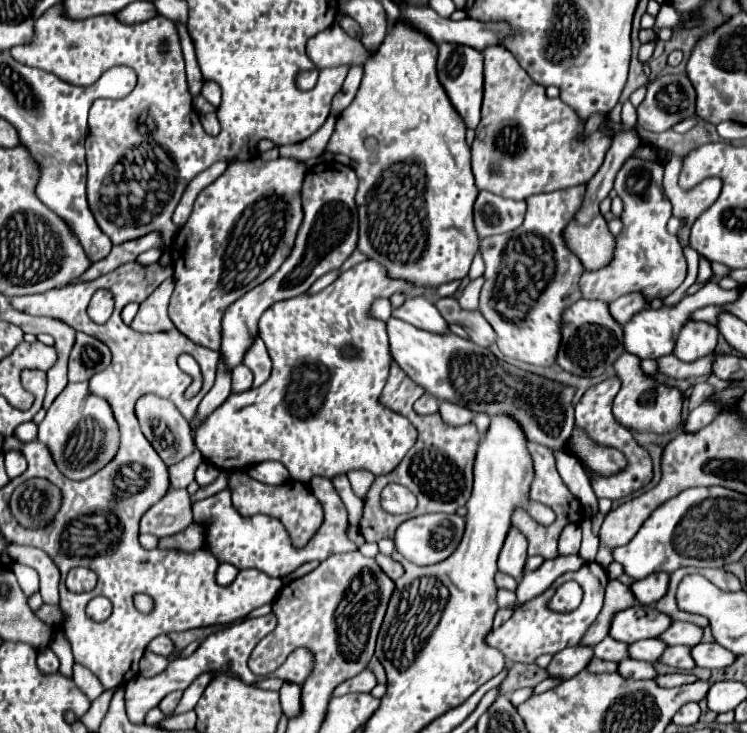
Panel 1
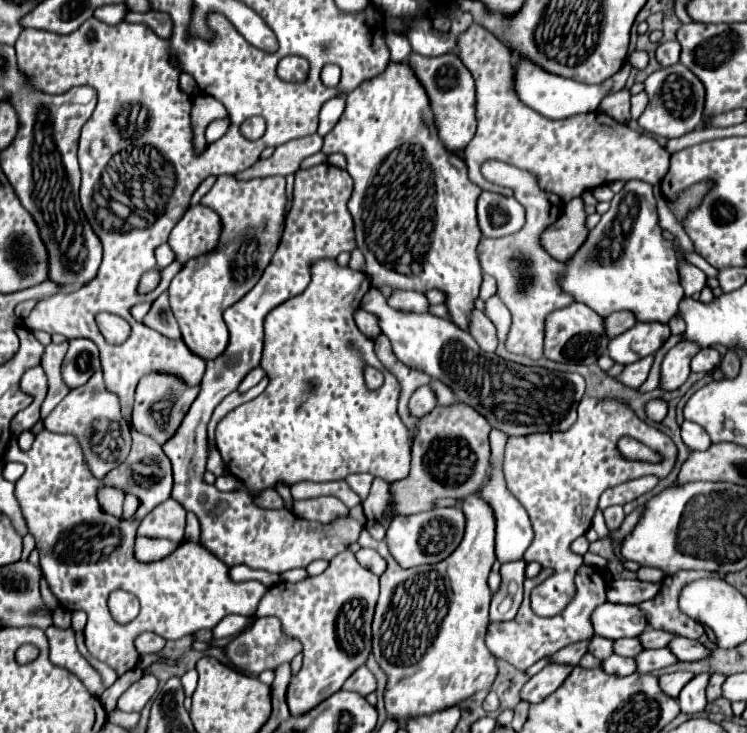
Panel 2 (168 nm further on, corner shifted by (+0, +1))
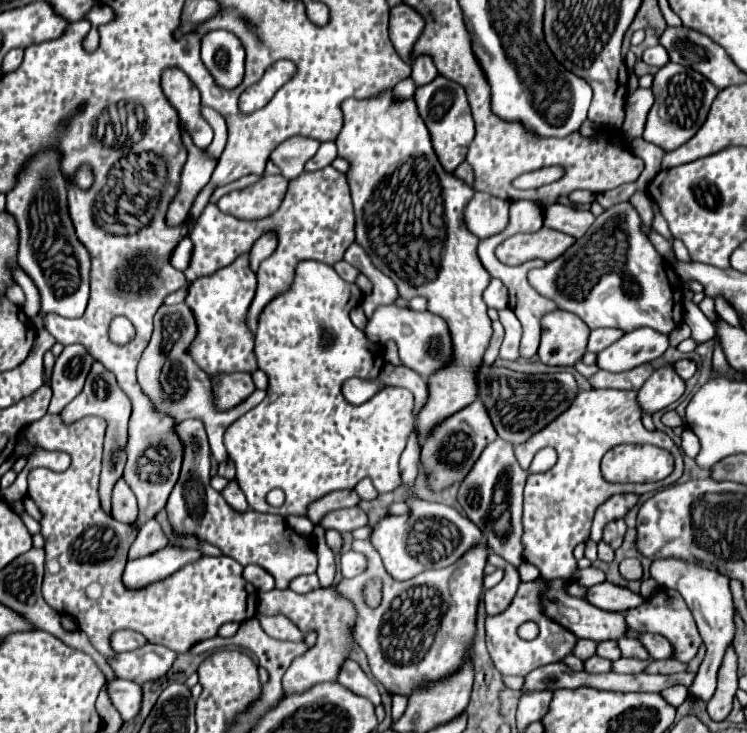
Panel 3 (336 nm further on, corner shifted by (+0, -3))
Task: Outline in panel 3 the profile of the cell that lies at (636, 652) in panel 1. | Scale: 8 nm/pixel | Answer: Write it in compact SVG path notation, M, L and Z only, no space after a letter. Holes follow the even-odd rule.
M616 640L598 642L598 646L596 646L596 654L602 656L602 658L606 658L606 660L616 660L616 658L620 658L620 650L618 650Z

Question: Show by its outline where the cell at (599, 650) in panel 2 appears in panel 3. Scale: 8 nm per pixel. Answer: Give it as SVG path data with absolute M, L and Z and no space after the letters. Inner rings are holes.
M578 640L574 644L574 648L572 648L572 654L578 656L580 660L588 660L590 656L596 654L596 642L592 642L592 640Z

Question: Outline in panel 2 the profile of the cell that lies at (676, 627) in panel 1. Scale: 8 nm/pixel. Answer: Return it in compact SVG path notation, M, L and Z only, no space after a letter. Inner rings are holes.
M646 628L644 634L640 634L640 642L644 642L644 648L664 648L670 644L672 638L676 638L676 634L654 628Z

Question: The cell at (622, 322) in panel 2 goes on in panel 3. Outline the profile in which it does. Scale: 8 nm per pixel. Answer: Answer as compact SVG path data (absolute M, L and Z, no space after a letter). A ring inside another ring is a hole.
M596 328L590 332L590 338L588 338L588 350L590 352L600 352L602 348L610 346L612 342L616 342L624 332L622 330L616 330L616 328Z

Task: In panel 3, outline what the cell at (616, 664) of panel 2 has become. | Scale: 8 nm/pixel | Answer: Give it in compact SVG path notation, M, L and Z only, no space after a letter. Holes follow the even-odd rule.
M592 656L584 662L586 672L610 672L610 662L600 656Z

